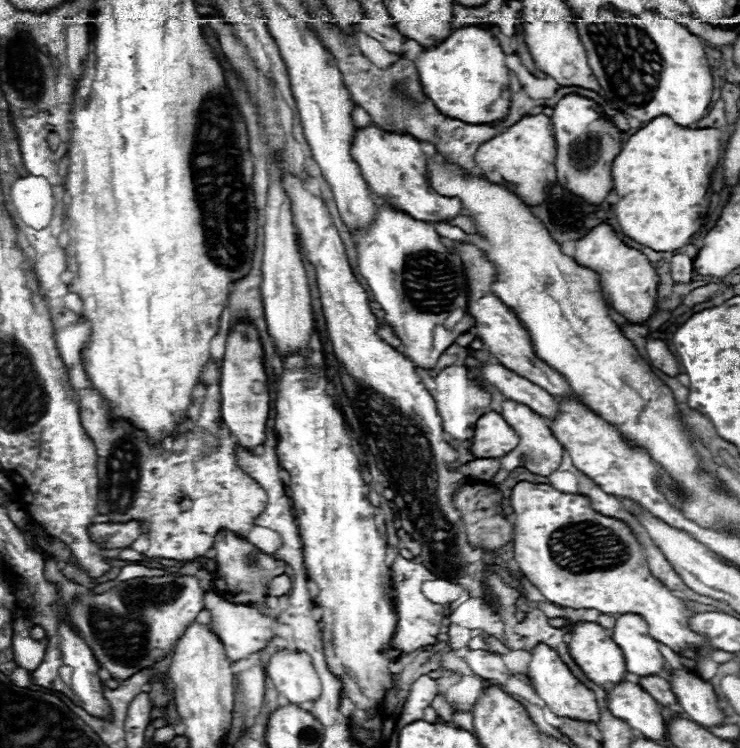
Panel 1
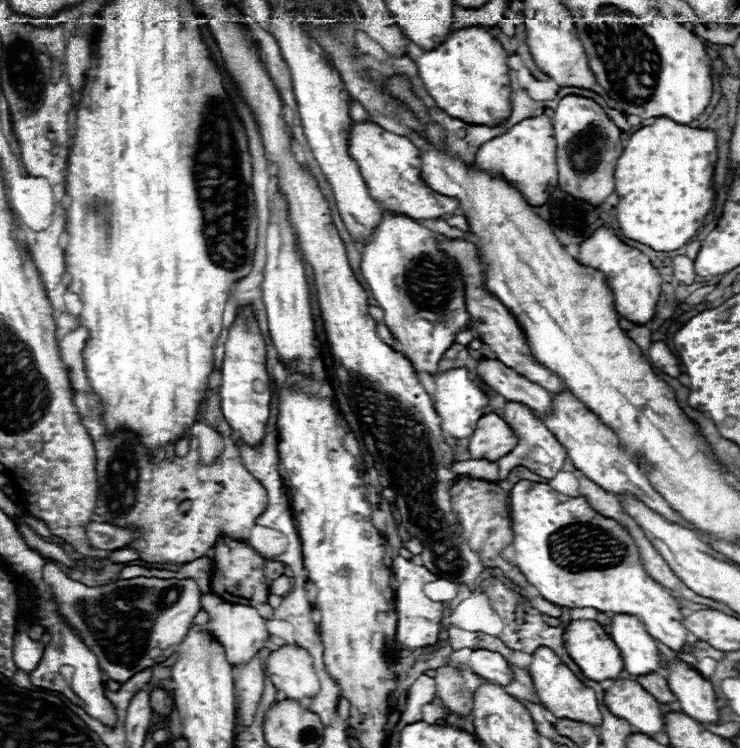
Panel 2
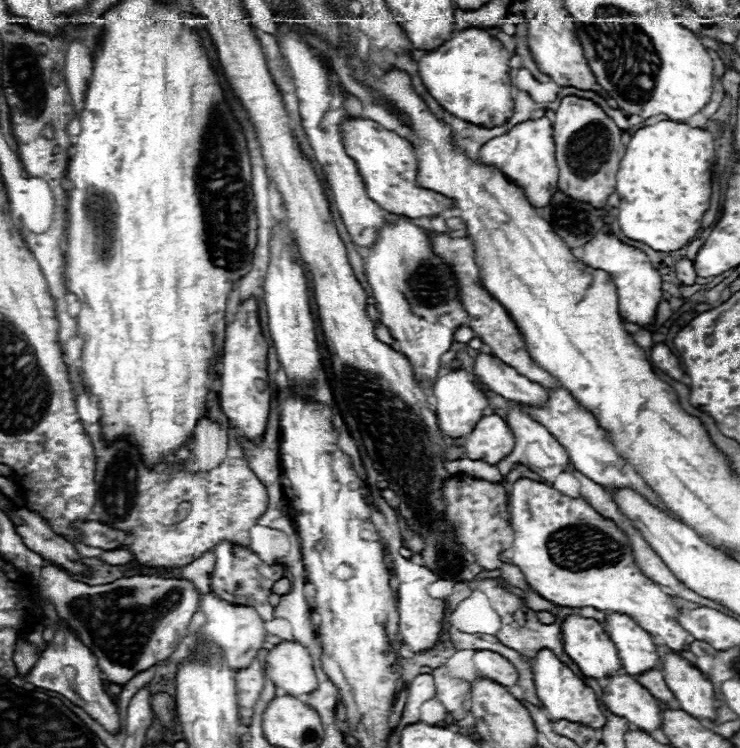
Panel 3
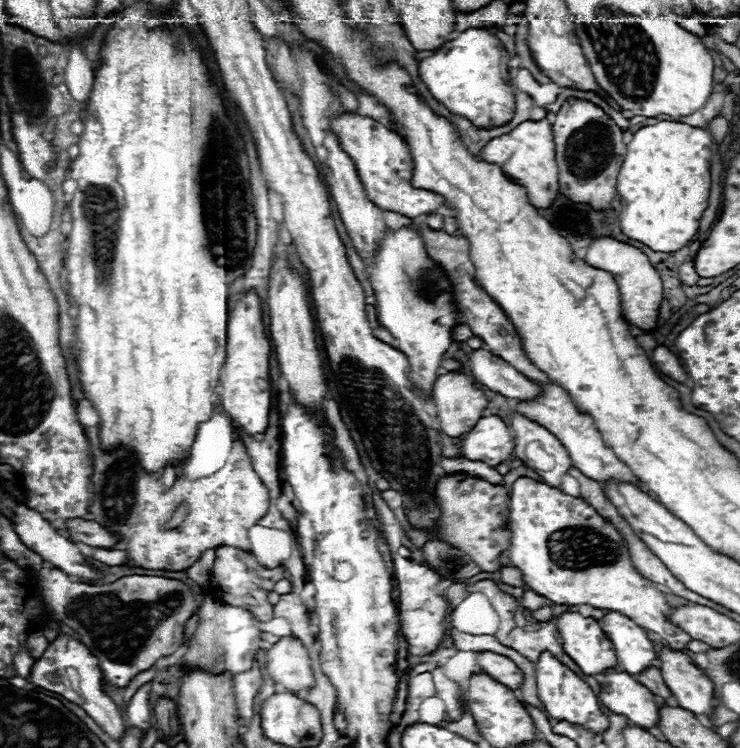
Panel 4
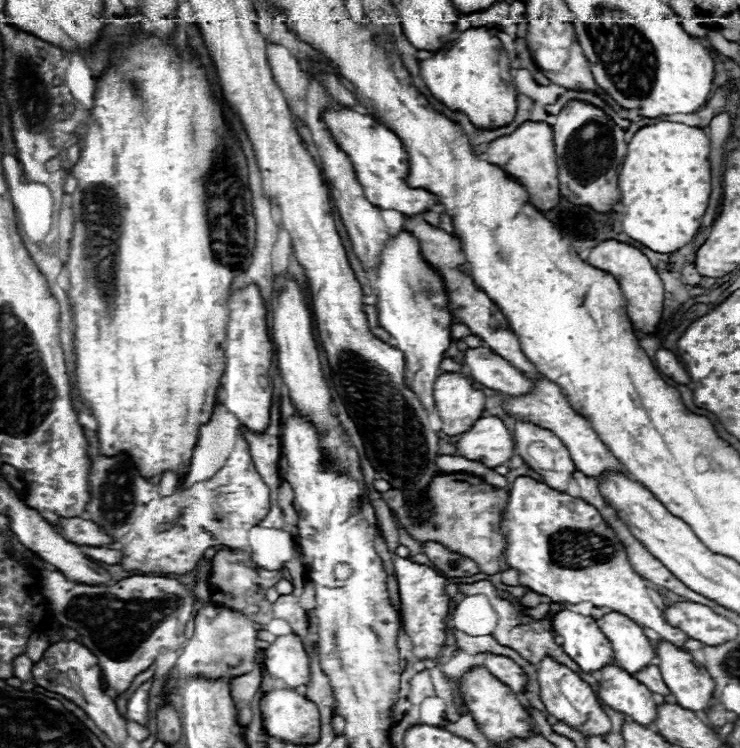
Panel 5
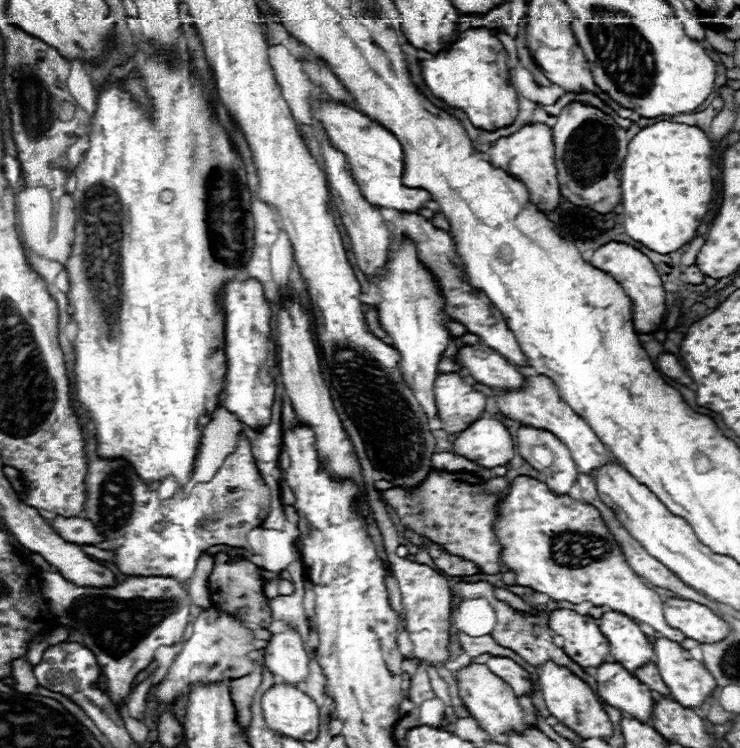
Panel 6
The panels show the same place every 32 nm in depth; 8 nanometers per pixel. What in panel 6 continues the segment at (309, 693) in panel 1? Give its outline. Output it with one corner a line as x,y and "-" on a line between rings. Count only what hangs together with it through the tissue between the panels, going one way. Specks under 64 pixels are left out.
292,628
284,634
274,634
264,648
264,664
268,670
290,686
298,686
306,680
308,662
310,658
302,646
300,634

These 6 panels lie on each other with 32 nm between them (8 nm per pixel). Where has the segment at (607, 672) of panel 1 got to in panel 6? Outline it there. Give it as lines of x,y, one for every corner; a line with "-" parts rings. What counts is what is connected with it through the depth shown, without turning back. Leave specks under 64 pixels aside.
554,610
548,618
554,634
564,638
564,652
584,670
608,662
610,644
592,616
580,616
574,610

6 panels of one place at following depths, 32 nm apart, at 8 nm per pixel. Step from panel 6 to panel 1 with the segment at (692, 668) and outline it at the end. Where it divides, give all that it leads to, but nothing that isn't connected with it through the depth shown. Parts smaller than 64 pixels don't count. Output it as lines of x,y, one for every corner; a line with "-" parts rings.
682,668
672,672
670,686
678,698
678,704
684,708
692,722
704,728
724,724
724,712
718,708
718,696
710,682

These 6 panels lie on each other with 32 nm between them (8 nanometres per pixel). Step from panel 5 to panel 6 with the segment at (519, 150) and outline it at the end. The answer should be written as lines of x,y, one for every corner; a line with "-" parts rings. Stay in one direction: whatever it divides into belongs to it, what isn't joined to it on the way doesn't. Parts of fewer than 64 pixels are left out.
526,124
512,136
504,136
496,140
488,154
488,162
506,170
510,176
518,178
530,194
530,200
540,210
552,210
556,204
560,204
560,190
558,190
558,178
556,178
556,162
554,162
554,142
552,142
552,128
546,124

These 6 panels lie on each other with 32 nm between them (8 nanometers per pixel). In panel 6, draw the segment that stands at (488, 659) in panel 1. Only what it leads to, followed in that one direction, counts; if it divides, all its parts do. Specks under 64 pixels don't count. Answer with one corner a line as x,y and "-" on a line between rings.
490,656
490,660
486,662
488,668
498,676
502,678
512,690
516,696
524,696
530,692
532,688
532,682
530,682
530,676
528,672
518,666
514,660
510,658
502,658
502,656

